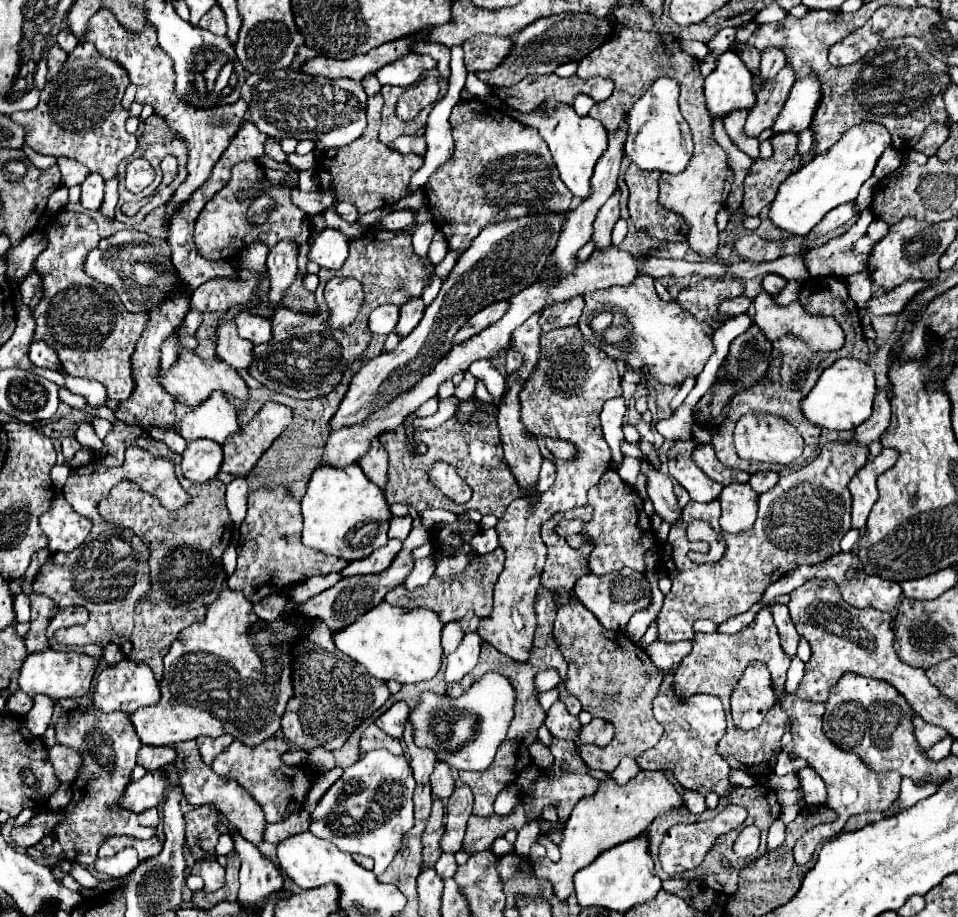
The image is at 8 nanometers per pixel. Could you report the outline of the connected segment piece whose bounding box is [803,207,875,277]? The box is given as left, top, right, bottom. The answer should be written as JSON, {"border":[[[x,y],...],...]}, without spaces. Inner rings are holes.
{"border":[[[867,207],[859,213],[855,223],[839,237],[829,239],[823,245],[815,245],[805,251],[803,261],[811,277],[833,277],[833,275],[853,275],[863,271],[867,265],[867,255],[851,253],[853,243],[865,235],[869,223],[873,221],[873,211]]]}

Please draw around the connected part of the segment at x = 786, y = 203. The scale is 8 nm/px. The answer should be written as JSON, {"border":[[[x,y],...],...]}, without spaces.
{"border":[[[873,121],[853,125],[827,153],[815,155],[807,165],[797,169],[795,175],[791,173],[779,185],[779,193],[769,211],[771,221],[779,229],[793,231],[797,235],[809,233],[831,209],[857,197],[861,185],[873,175],[875,165],[887,147],[891,147],[891,135],[883,125],[875,125]]]}

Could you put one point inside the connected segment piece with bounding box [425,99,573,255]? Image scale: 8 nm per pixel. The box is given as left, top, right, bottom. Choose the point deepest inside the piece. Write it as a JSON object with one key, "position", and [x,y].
{"position":[501,169]}

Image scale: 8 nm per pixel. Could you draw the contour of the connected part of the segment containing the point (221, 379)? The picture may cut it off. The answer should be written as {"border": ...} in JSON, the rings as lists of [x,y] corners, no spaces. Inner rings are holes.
{"border":[[[183,351],[177,363],[167,373],[159,373],[159,379],[169,395],[177,397],[181,403],[191,405],[191,407],[207,401],[207,397],[211,397],[213,391],[223,391],[227,393],[227,397],[237,399],[243,405],[249,401],[249,385],[243,381],[243,377],[235,369],[231,369],[229,365],[217,359],[203,361],[193,351]]]}

